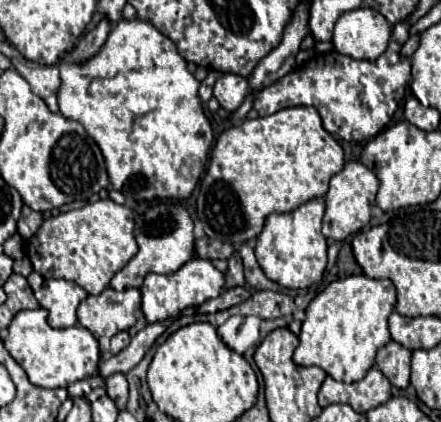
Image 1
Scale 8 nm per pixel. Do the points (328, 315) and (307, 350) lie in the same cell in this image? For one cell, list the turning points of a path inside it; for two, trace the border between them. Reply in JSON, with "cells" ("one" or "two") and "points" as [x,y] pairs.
{"cells":"one","points":[[324,324],[308,342]]}

